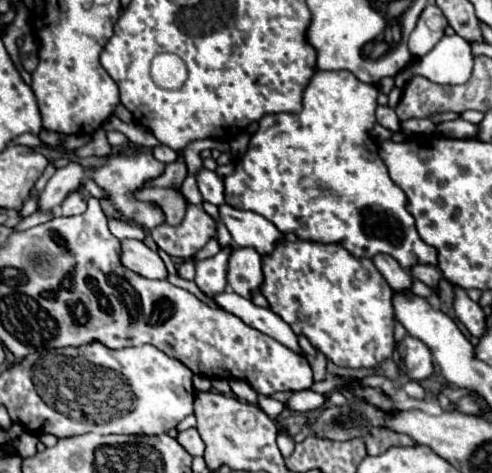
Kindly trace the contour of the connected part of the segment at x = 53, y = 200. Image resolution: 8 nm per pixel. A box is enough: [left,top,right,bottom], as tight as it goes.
[40,161,88,211]

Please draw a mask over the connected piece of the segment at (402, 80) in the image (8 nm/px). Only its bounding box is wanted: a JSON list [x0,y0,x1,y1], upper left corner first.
[395,35,474,89]

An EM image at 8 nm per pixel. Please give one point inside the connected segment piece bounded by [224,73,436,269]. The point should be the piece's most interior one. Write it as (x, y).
(317, 174)

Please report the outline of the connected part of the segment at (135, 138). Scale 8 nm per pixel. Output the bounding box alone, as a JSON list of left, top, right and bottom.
[104,115,158,149]

